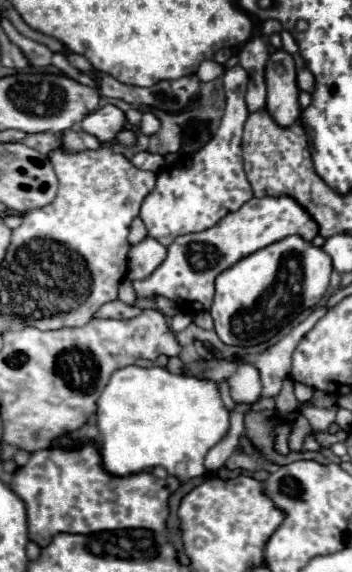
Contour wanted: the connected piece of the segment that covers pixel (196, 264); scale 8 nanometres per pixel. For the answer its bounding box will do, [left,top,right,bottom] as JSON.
[133,196,319,314]

